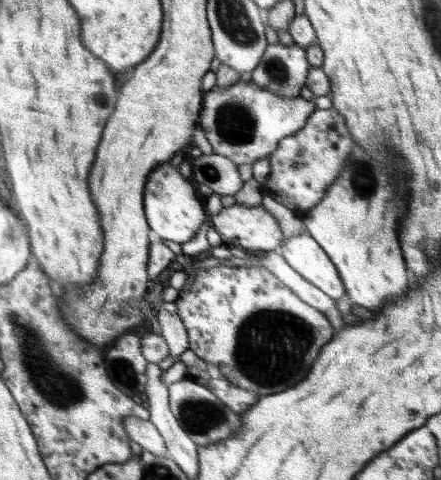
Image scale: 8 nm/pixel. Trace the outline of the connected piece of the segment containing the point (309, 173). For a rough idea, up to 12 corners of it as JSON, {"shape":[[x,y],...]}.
{"shape":[[316,109],[268,155],[265,190],[298,214],[324,198],[354,139]]}

